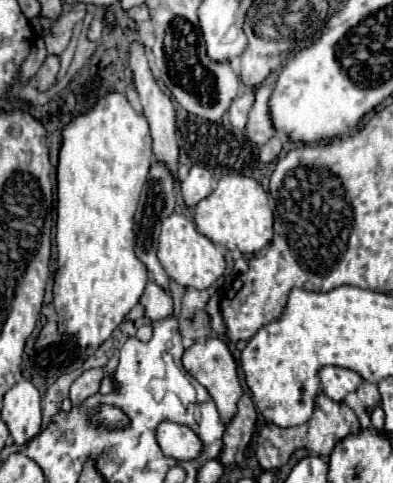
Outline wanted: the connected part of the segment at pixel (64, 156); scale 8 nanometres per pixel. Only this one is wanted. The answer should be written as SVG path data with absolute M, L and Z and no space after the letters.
M121 92L97 98L87 114L73 116L63 128L57 164L57 274L53 306L59 316L59 332L77 338L81 348L99 348L139 302L149 280L145 264L135 256L133 216L153 160L149 124Z

